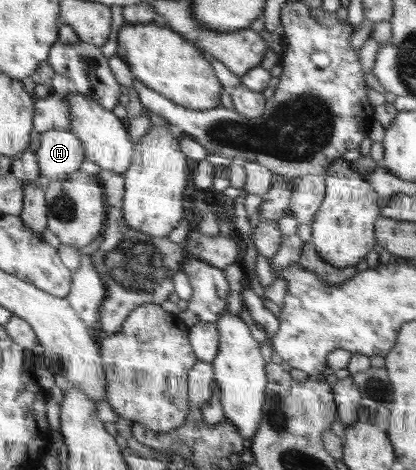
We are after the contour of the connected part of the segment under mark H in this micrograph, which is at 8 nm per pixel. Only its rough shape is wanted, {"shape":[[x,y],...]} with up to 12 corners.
{"shape":[[75,133],[39,134],[36,159],[46,183],[67,181],[83,164]]}

